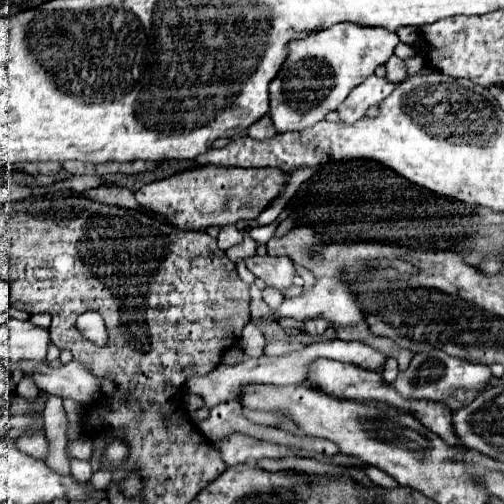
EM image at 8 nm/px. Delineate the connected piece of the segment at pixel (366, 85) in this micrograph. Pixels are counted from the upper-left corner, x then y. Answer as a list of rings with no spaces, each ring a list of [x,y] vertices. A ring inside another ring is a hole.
[[[375,75],[367,77],[359,87],[355,87],[347,99],[341,103],[341,107],[337,109],[339,113],[339,121],[341,123],[355,123],[357,119],[361,119],[365,115],[365,111],[377,103],[381,103],[387,95],[391,95],[391,91],[395,89],[395,83],[387,81],[387,79],[379,79]]]

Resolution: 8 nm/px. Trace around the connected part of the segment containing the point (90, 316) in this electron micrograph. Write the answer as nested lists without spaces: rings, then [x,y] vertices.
[[[81,313],[77,317],[77,329],[83,337],[87,337],[87,341],[95,343],[95,345],[107,345],[107,331],[105,331],[105,323],[101,319],[99,313]]]

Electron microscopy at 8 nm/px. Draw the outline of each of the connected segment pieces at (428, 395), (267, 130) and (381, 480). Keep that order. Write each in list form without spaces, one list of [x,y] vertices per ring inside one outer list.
[[[429,351],[429,353],[417,353],[409,365],[409,369],[397,377],[395,383],[391,383],[393,389],[397,389],[407,399],[433,399],[443,401],[449,395],[453,395],[459,387],[461,389],[481,389],[489,383],[491,371],[489,367],[467,363],[465,359],[455,359],[443,351]]]
[[[265,115],[265,117],[259,119],[257,123],[253,123],[253,125],[247,129],[247,133],[249,133],[251,139],[267,139],[267,137],[275,137],[275,135],[277,135],[277,131],[275,131],[269,115]]]
[[[367,466],[359,468],[359,470],[365,472],[370,480],[378,486],[394,488],[398,485],[398,483],[391,476],[376,467]]]

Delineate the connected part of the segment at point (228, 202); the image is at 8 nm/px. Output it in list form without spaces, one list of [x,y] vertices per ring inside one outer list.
[[[205,165],[189,169],[167,179],[143,185],[135,191],[135,199],[149,211],[167,217],[179,229],[207,229],[211,225],[225,227],[241,219],[255,219],[267,205],[279,197],[287,185],[287,173],[275,169],[241,169]]]

